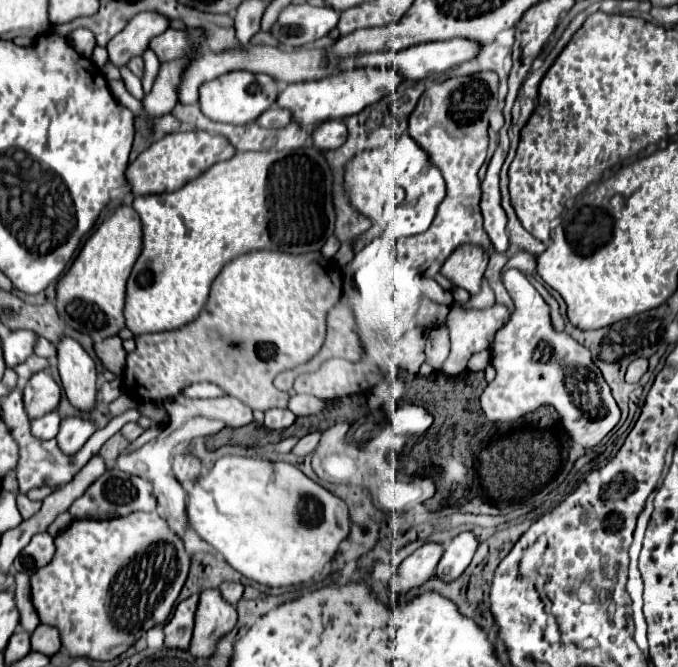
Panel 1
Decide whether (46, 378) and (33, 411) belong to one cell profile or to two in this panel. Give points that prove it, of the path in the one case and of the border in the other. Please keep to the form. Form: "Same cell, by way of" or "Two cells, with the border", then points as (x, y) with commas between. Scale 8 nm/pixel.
Same cell, by way of (40, 395)

